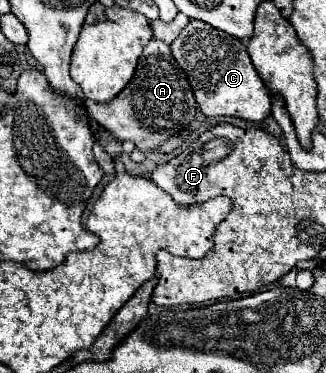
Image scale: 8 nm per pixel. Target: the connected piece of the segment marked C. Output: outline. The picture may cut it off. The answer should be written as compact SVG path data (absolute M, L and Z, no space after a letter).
M190 19L190 23L180 31L180 35L170 47L174 59L184 69L194 91L196 103L204 115L230 115L248 121L264 121L270 115L272 97L268 89L264 89L240 39L214 29L204 21Z

